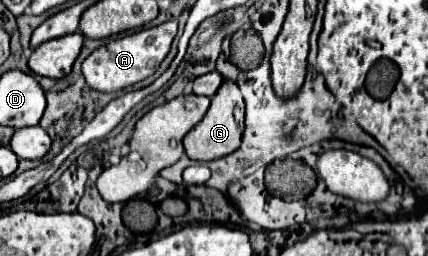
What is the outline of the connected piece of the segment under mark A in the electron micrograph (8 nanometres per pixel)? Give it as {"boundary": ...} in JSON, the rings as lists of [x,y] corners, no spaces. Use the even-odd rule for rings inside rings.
{"boundary":[[[166,21],[162,25],[156,25],[102,45],[92,55],[88,55],[86,61],[82,63],[82,75],[88,87],[100,93],[114,93],[150,77],[160,67],[162,59],[168,55],[170,45],[176,37],[176,29],[178,29],[178,21]]]}

